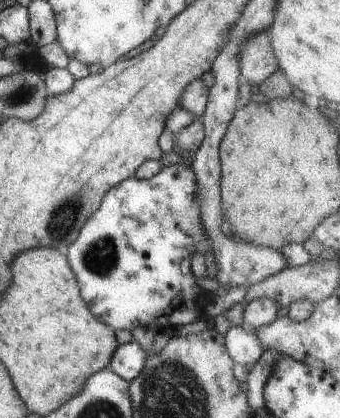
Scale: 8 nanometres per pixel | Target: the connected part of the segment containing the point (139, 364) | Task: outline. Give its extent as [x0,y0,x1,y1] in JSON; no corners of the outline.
[107,341,146,382]

